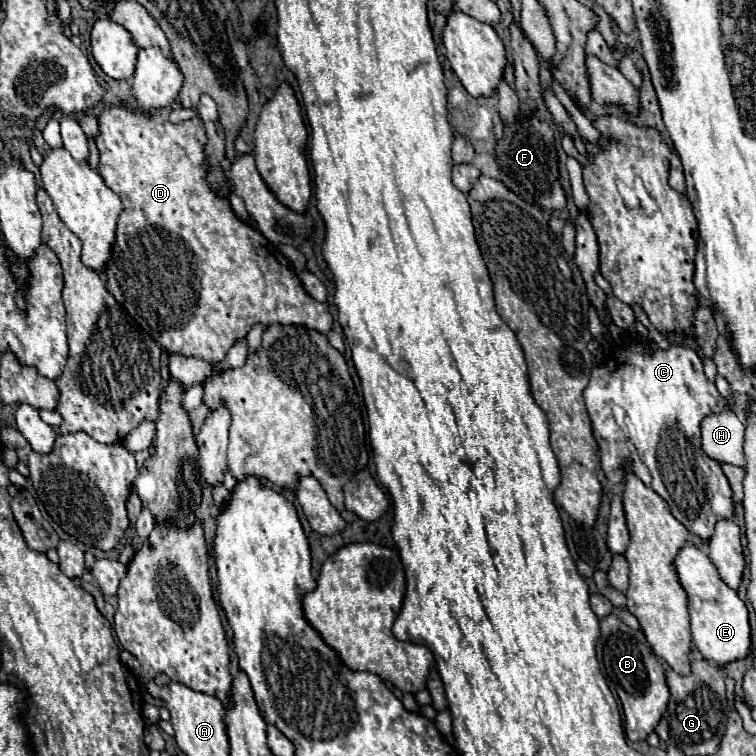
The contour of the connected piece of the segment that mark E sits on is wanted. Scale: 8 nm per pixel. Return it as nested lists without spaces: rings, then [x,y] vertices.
[[[687,545],[677,553],[675,569],[683,589],[689,595],[693,643],[703,655],[703,659],[717,665],[727,665],[731,661],[745,659],[751,653],[749,611],[745,603],[737,597],[737,593],[721,581],[711,559],[705,553],[701,553],[697,547]]]

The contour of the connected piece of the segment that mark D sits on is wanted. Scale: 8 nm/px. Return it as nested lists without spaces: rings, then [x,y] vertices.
[[[111,107],[111,109],[105,109],[99,115],[99,125],[101,125],[101,135],[95,139],[95,143],[99,147],[99,155],[101,155],[99,175],[103,177],[105,185],[109,189],[113,189],[121,197],[123,207],[125,207],[123,213],[121,213],[121,217],[119,217],[119,223],[117,223],[117,241],[115,241],[115,247],[113,247],[113,255],[111,255],[111,261],[109,261],[103,277],[105,277],[105,283],[107,283],[107,289],[111,291],[111,295],[129,311],[129,315],[163,349],[167,349],[169,353],[173,351],[173,353],[183,353],[183,355],[195,355],[195,357],[205,359],[205,361],[215,361],[217,363],[217,361],[223,361],[225,355],[227,355],[227,351],[229,351],[229,347],[233,347],[235,341],[245,339],[245,335],[249,333],[249,329],[253,325],[257,325],[257,323],[261,323],[263,327],[277,325],[277,323],[281,323],[281,325],[307,325],[309,329],[315,329],[315,331],[319,331],[323,335],[327,335],[331,331],[333,317],[329,313],[327,303],[319,303],[311,295],[307,295],[307,291],[303,289],[303,285],[301,285],[295,269],[293,267],[289,269],[287,257],[283,257],[257,229],[253,229],[247,223],[243,223],[231,211],[229,199],[217,195],[217,191],[209,185],[209,181],[207,181],[207,155],[205,155],[207,135],[205,135],[205,129],[203,129],[203,121],[199,117],[187,119],[187,121],[183,121],[179,125],[173,125],[169,121],[157,125],[149,117],[137,115],[131,109],[127,109],[127,107]]]

